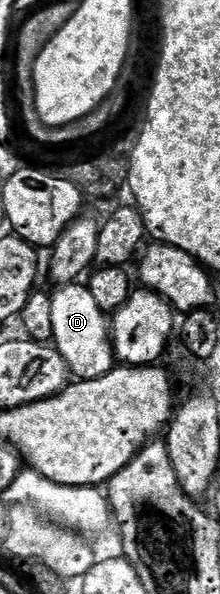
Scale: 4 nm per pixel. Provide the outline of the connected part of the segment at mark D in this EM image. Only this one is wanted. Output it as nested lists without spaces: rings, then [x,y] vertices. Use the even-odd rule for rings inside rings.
[[[80,282],[61,285],[51,297],[52,343],[69,366],[71,375],[78,380],[103,377],[116,364],[110,324],[106,313],[93,300],[90,288]]]

